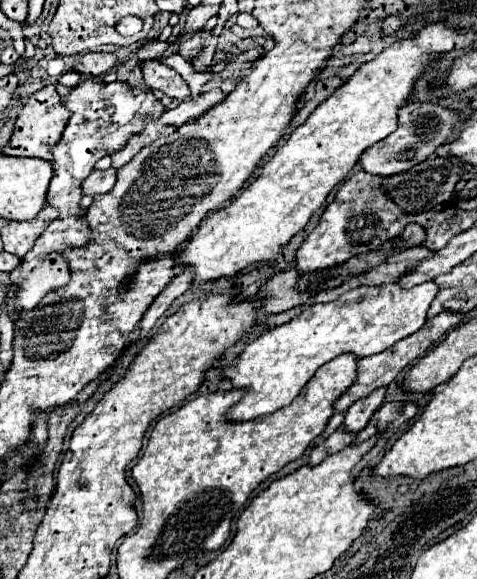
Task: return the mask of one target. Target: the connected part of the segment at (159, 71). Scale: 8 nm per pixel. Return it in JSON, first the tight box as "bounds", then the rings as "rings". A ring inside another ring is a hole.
{"bounds":[142,61,190,101],"rings":[[[146,61],[142,65],[142,75],[150,91],[162,91],[164,95],[178,101],[184,101],[186,97],[190,97],[190,89],[186,81],[174,69],[166,67],[160,61]]]}

